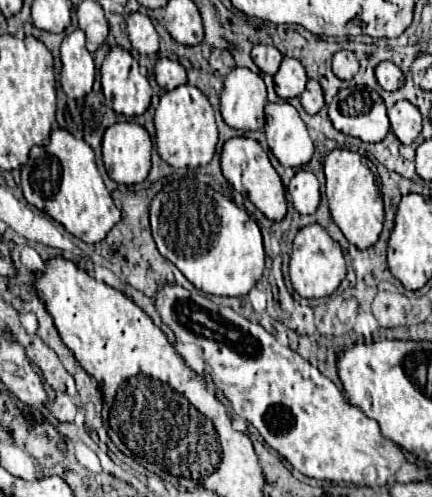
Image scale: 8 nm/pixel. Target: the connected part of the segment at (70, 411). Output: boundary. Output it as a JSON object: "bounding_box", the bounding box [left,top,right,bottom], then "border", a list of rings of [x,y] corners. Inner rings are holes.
{"bounding_box":[51,393,77,423],"border":[[[59,393],[53,401],[53,409],[51,409],[53,417],[61,423],[73,423],[75,415],[77,415],[77,407],[73,403],[71,397],[67,397],[67,393]]]}

